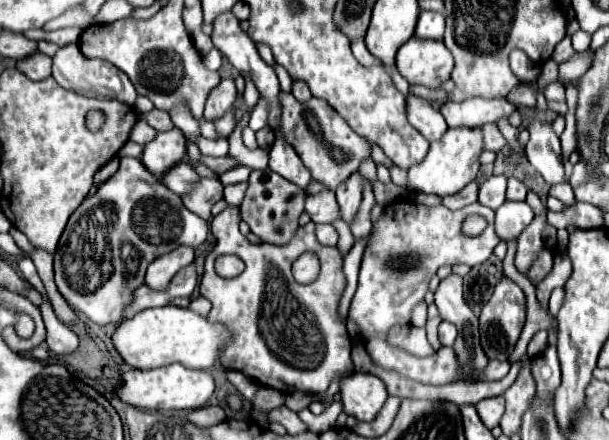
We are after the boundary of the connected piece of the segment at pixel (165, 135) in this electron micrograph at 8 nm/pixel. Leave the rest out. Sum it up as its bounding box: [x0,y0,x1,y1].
[140,127,186,175]

